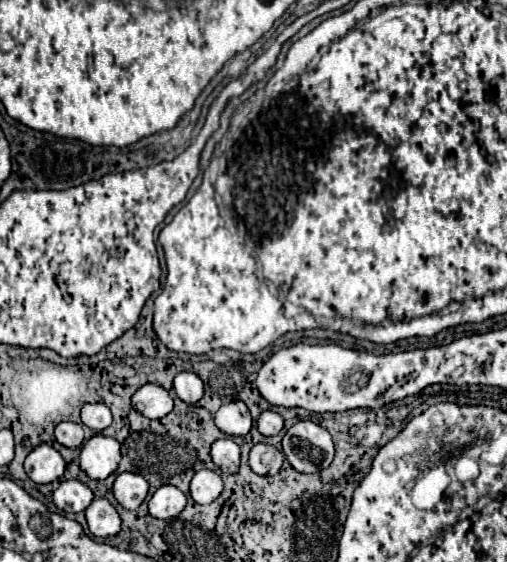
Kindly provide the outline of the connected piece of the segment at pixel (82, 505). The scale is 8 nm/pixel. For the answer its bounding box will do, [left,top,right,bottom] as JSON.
[52,480,94,512]

